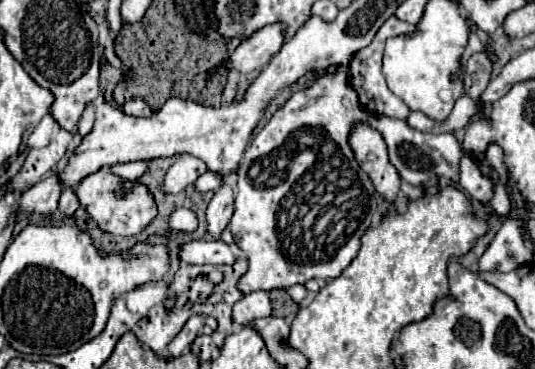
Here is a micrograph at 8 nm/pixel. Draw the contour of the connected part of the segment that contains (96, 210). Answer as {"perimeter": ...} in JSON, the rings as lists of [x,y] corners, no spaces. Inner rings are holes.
{"perimeter":[[[101,168],[99,172],[87,176],[79,188],[77,188],[77,198],[89,218],[103,230],[113,236],[135,236],[143,232],[145,226],[151,224],[151,220],[157,216],[157,204],[153,194],[147,190],[145,184],[137,180],[123,180],[115,176],[109,168]]]}

